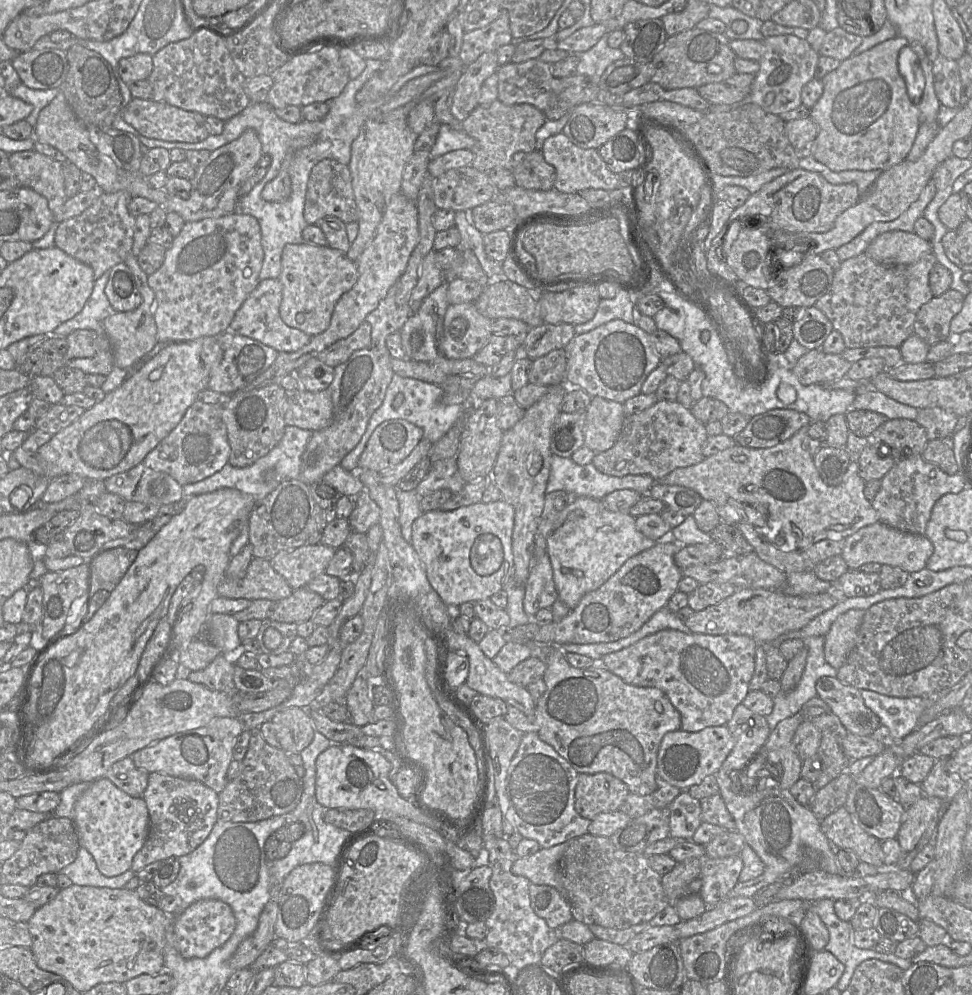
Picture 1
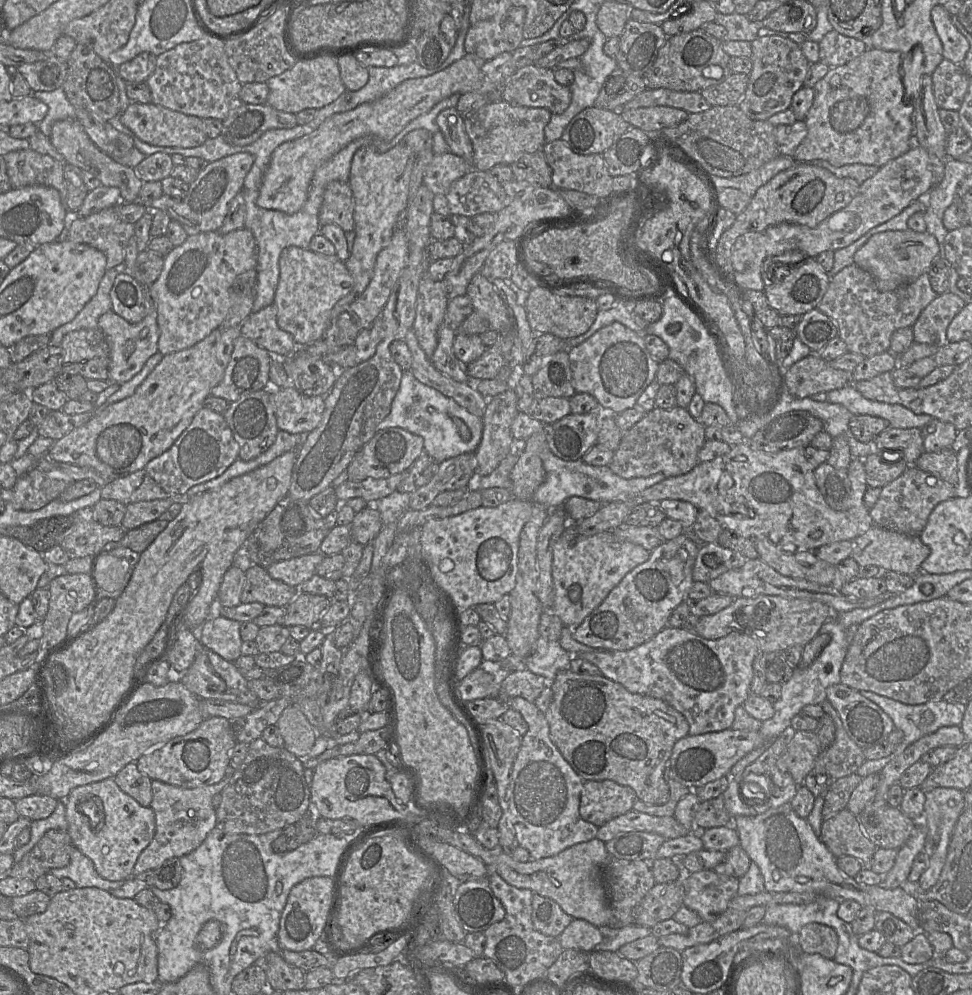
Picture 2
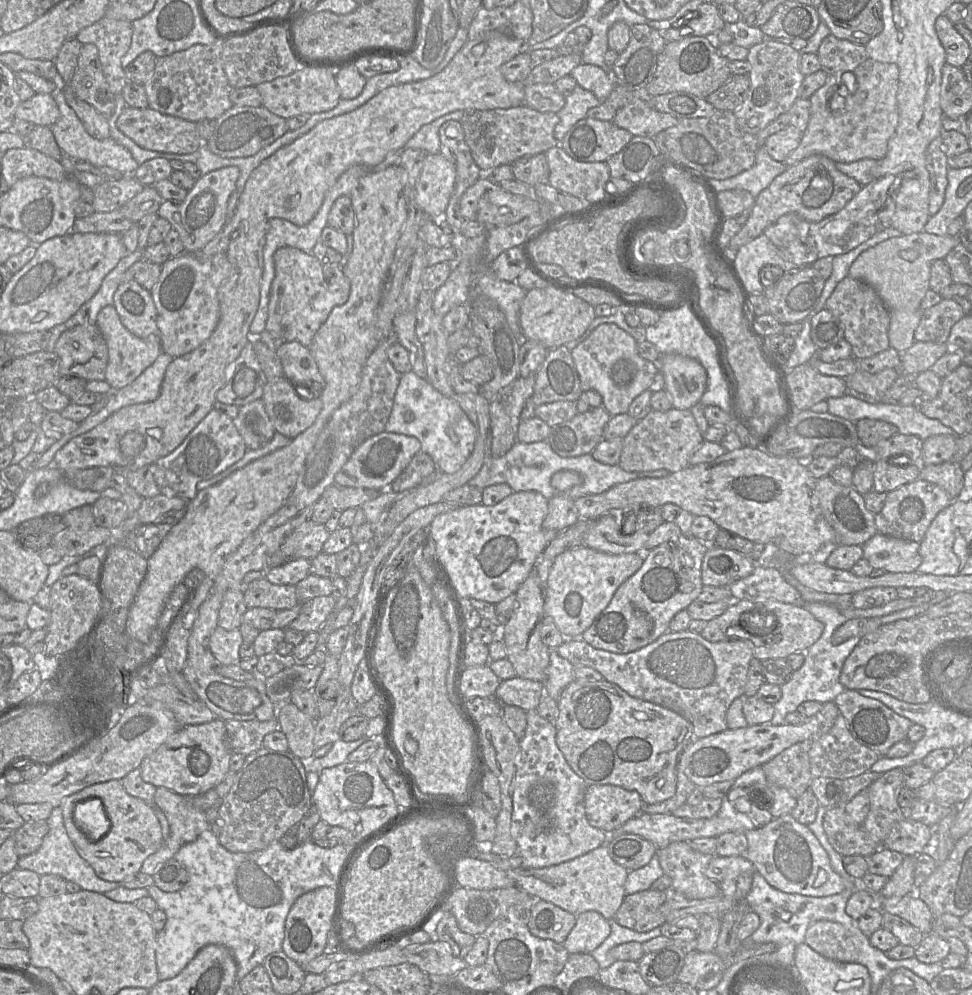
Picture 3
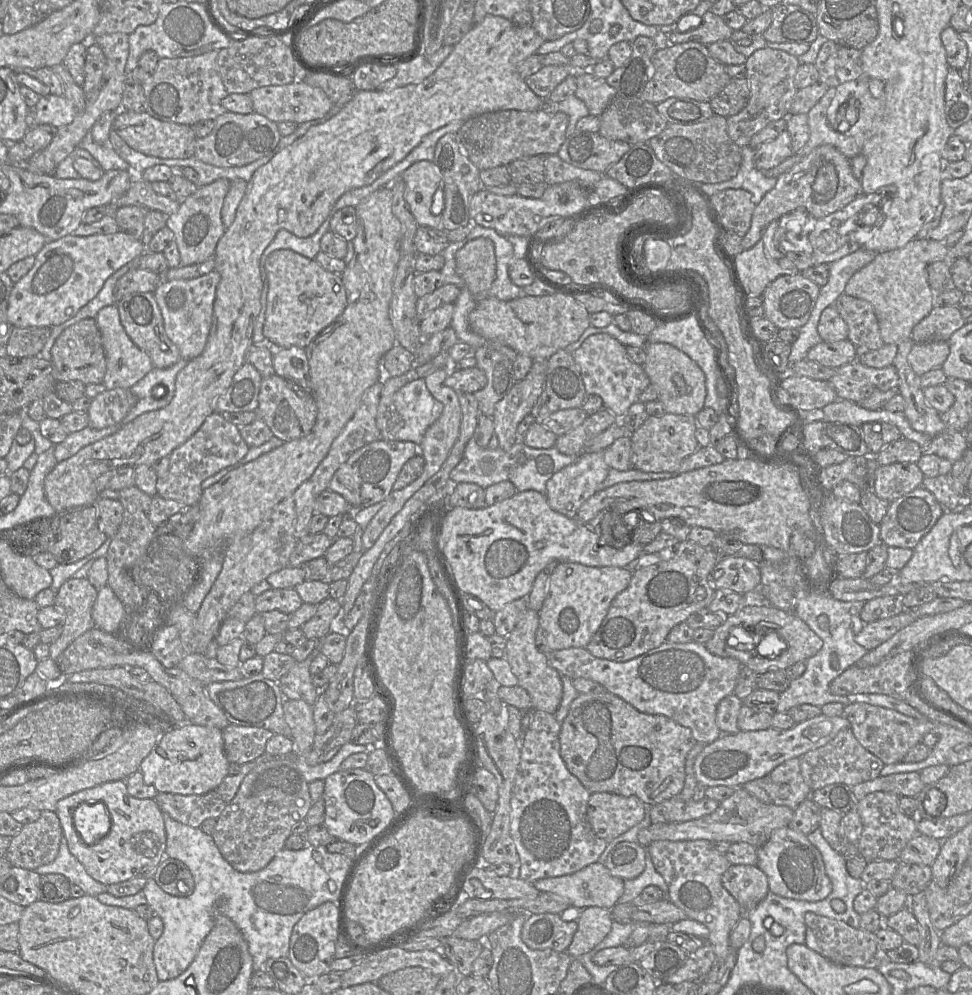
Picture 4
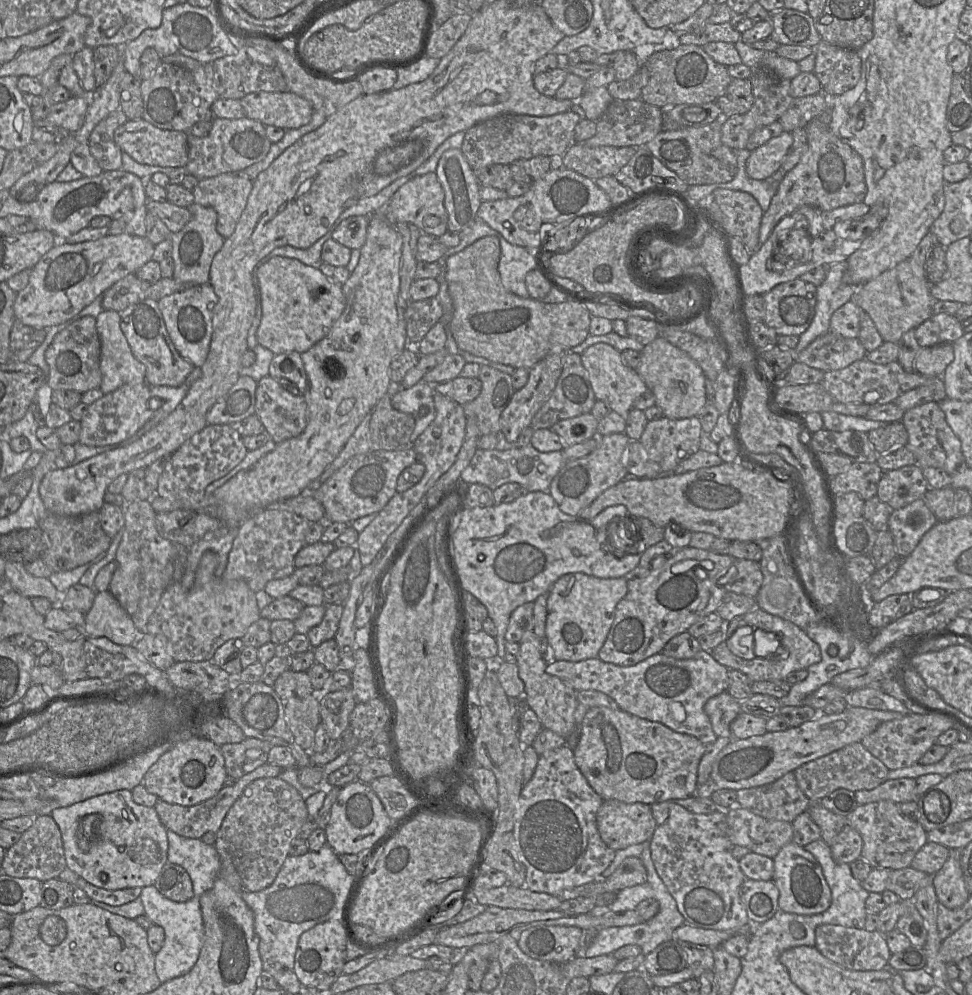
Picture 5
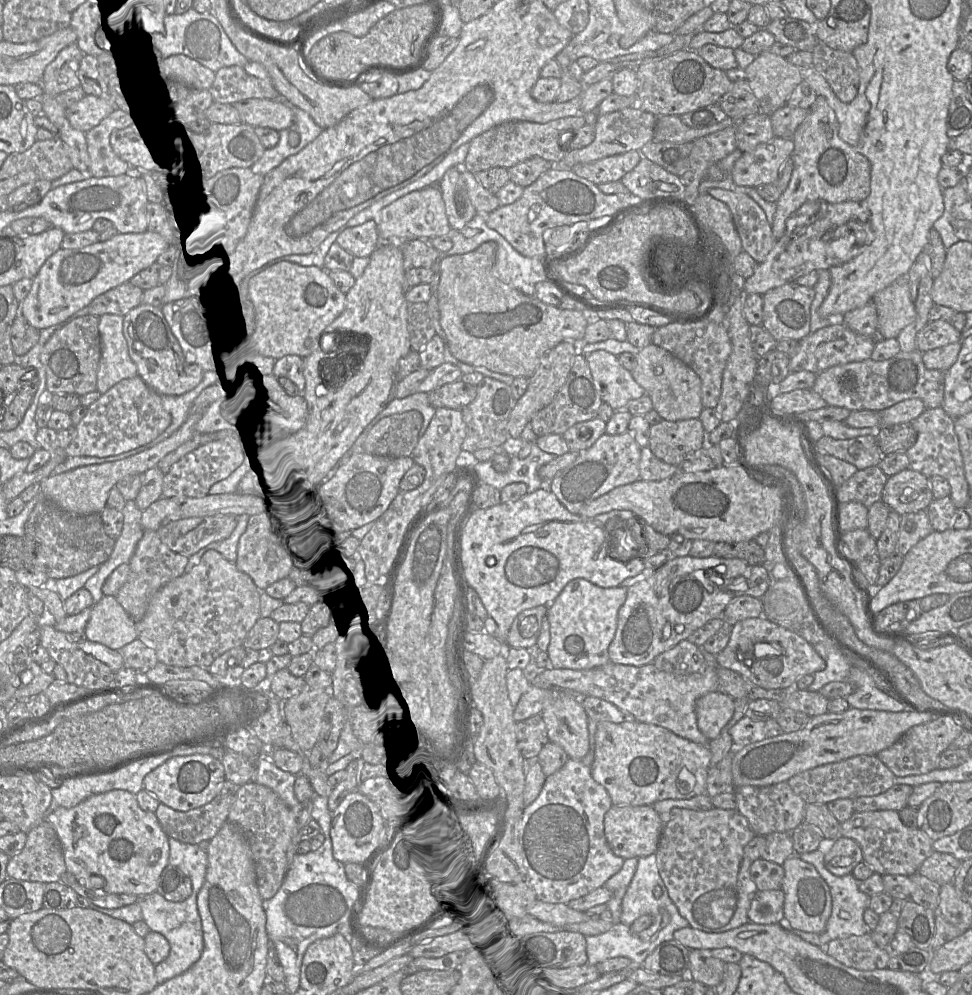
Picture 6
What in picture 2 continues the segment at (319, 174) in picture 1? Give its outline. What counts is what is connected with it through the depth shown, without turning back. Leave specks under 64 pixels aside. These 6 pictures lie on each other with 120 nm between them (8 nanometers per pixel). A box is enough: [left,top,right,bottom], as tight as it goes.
[319,181,354,232]

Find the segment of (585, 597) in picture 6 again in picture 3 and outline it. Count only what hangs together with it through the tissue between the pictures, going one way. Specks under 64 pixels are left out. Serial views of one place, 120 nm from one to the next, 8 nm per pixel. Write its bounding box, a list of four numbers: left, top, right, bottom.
[544,545,644,639]

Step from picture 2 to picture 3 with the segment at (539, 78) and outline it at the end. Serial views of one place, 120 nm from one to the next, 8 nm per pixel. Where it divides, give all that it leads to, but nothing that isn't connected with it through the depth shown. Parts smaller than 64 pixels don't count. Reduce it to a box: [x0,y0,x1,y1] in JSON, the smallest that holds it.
[522,83,566,113]

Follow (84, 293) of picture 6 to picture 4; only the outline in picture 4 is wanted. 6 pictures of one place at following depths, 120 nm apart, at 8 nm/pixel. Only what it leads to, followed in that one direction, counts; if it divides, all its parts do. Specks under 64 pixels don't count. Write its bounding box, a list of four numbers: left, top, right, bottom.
[7,231,145,327]

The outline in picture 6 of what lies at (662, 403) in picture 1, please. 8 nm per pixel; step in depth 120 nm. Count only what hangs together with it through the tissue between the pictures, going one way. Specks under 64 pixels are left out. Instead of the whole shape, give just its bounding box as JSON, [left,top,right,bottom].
[649,418,704,466]

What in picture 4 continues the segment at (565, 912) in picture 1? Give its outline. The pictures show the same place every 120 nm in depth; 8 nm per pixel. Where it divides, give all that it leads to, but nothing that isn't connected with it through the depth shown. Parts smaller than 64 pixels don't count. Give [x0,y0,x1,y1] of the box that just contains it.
[521,914,577,952]

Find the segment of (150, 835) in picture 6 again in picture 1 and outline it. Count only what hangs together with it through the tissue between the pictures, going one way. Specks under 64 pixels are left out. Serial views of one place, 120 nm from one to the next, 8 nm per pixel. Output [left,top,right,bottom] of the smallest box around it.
[73,778,149,877]

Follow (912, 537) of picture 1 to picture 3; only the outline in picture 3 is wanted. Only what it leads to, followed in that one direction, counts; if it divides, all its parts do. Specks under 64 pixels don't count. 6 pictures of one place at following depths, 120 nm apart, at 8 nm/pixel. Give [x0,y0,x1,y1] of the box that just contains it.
[862,532,922,573]

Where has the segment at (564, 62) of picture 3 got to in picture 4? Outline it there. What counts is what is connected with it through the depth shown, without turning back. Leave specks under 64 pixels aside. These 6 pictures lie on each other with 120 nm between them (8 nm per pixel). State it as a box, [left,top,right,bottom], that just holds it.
[525,64,584,100]

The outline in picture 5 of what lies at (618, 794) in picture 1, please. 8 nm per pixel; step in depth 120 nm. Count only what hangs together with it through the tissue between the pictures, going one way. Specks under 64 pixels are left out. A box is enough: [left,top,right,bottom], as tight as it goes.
[596,800,657,851]

